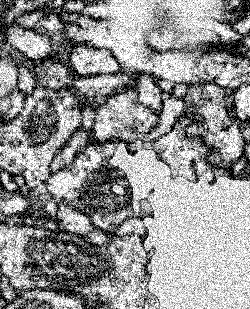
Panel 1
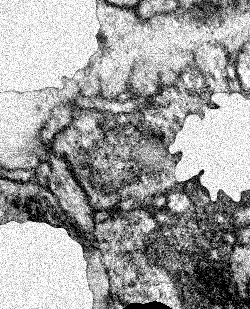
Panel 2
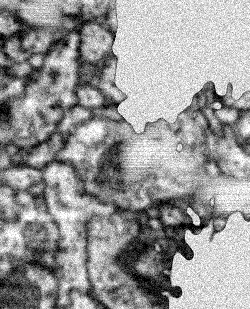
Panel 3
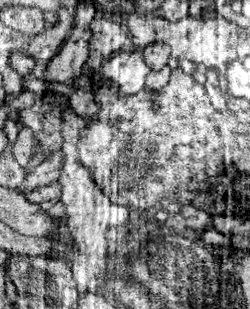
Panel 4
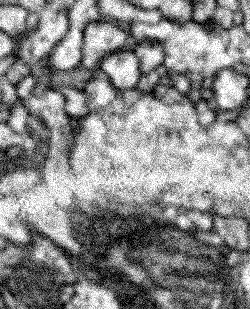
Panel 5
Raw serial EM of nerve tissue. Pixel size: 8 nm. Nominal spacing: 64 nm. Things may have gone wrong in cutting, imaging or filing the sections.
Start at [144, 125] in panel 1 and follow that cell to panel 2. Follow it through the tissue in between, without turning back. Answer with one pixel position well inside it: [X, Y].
[145, 79]

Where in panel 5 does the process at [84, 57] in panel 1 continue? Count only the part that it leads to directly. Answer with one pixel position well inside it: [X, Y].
[101, 39]

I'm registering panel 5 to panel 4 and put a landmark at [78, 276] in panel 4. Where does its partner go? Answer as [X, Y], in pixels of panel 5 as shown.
[78, 272]

